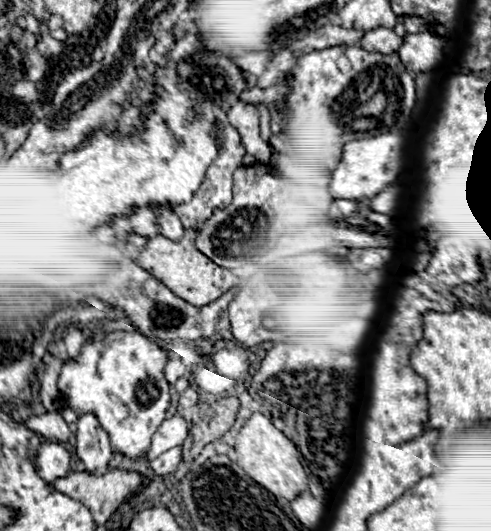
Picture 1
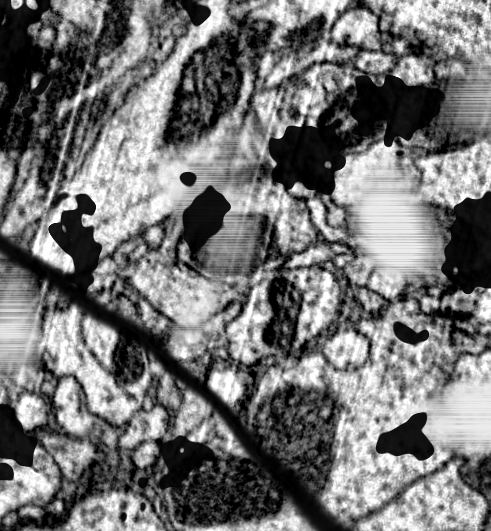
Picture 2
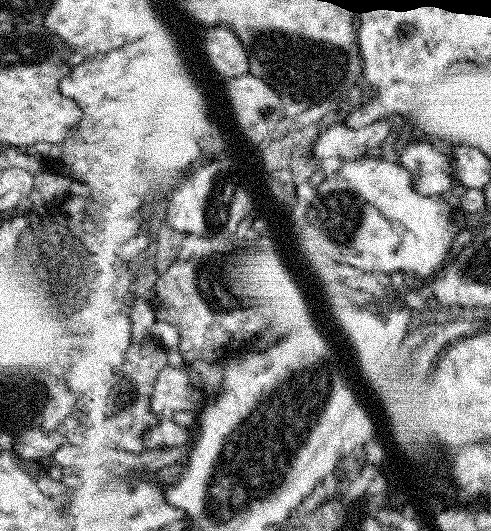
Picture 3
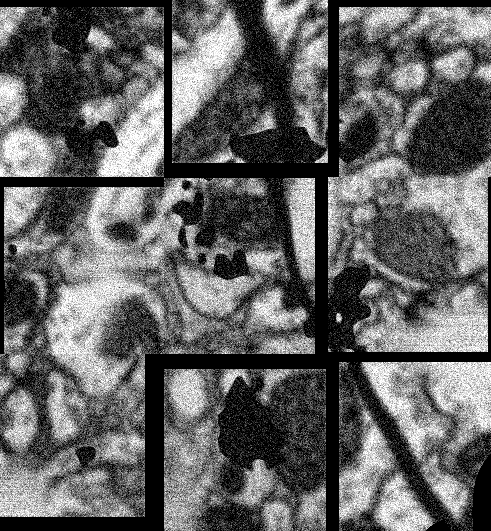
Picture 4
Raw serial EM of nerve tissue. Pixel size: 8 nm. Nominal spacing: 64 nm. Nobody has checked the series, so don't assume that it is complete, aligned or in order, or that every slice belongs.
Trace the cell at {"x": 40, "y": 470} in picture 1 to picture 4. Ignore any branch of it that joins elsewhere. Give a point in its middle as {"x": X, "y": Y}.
{"x": 19, "y": 421}

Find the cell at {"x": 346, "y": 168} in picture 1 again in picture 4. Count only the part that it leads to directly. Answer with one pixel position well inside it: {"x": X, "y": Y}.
{"x": 360, "y": 180}

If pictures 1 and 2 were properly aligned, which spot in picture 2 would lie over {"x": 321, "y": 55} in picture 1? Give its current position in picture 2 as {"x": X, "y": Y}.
{"x": 307, "y": 72}

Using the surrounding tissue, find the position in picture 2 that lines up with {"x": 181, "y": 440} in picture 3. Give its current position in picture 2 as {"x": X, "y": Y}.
{"x": 277, "y": 85}

